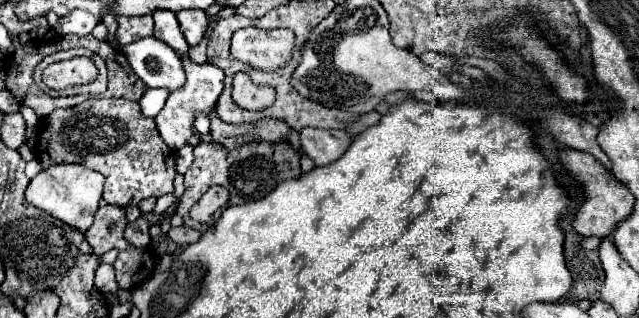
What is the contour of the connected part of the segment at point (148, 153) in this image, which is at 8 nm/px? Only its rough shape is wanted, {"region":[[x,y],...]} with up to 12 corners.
{"region":[[124,98],[54,110],[42,168],[104,174],[128,208],[174,190],[176,152]]}

